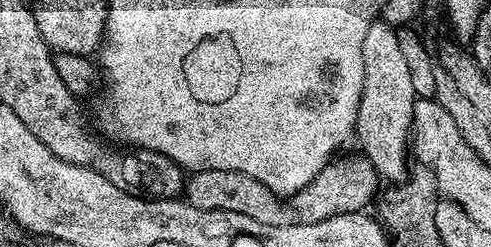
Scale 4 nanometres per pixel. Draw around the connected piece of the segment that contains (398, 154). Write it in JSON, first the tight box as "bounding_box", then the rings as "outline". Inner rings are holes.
{"bounding_box":[356,18,416,180],"outline":[[[379,18],[374,21],[372,26],[368,26],[368,35],[364,38],[364,90],[360,94],[360,108],[356,114],[356,140],[362,143],[361,151],[367,160],[371,160],[374,169],[378,171],[379,177],[390,180],[402,180],[406,176],[406,147],[409,149],[412,144],[412,129],[414,126],[414,106],[416,97],[414,95],[414,87],[412,86],[412,73],[408,70],[408,62],[404,59],[404,54],[400,51],[400,42],[398,41],[398,28],[393,24],[386,23],[385,20]]]}

